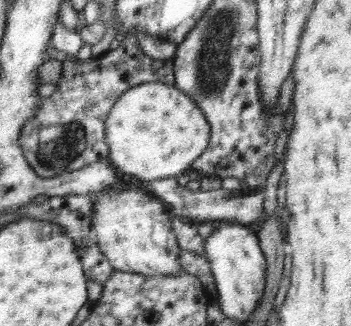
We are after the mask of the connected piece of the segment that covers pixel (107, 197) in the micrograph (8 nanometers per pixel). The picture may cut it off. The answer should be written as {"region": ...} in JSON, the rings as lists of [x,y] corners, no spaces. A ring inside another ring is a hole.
{"region":[[[140,187],[137,189],[120,189],[120,191],[105,191],[95,193],[91,204],[91,230],[97,238],[100,251],[106,256],[115,270],[136,272],[150,276],[152,274],[182,274],[184,267],[180,265],[180,253],[177,238],[171,227],[172,215],[167,206],[158,198],[147,194]]]}

